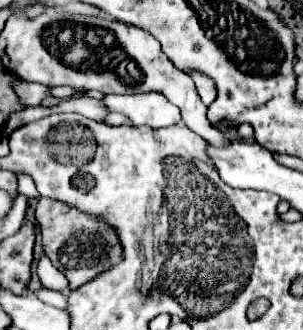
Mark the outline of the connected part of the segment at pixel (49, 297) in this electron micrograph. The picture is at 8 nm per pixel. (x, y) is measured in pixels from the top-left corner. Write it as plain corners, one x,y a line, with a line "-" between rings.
40,288
34,292
36,298
40,298
44,304
54,306
54,308
64,308
66,306
66,296
58,290
48,290
48,288

